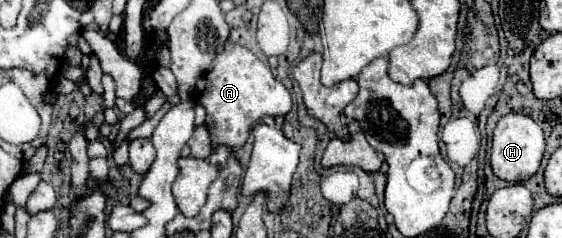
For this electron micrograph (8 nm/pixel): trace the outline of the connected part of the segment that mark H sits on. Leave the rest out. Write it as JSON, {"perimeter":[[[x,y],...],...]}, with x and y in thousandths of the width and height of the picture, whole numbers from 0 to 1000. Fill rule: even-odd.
{"perimeter":[[[904,479],[893,487],[879,538],[875,571],[875,647],[872,689],[875,723],[900,765],[936,765],[947,748],[961,697],[961,672],[968,655],[968,555],[964,538],[932,479]]]}

